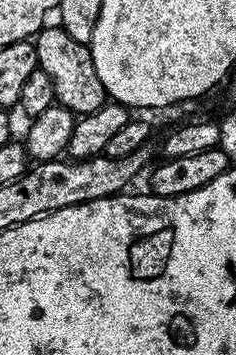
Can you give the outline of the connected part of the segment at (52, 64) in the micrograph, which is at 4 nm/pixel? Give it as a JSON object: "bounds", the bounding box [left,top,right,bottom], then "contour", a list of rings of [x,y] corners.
{"bounds":[33,24,108,116],"contour":[[[58,24],[44,25],[33,41],[37,48],[39,69],[49,76],[49,80],[53,80],[53,92],[58,105],[72,110],[76,116],[82,116],[97,112],[97,108],[108,102],[107,90],[101,84],[101,76],[97,76],[97,64],[93,64],[88,43],[73,40],[73,36],[69,36],[69,32],[65,32]]]}

